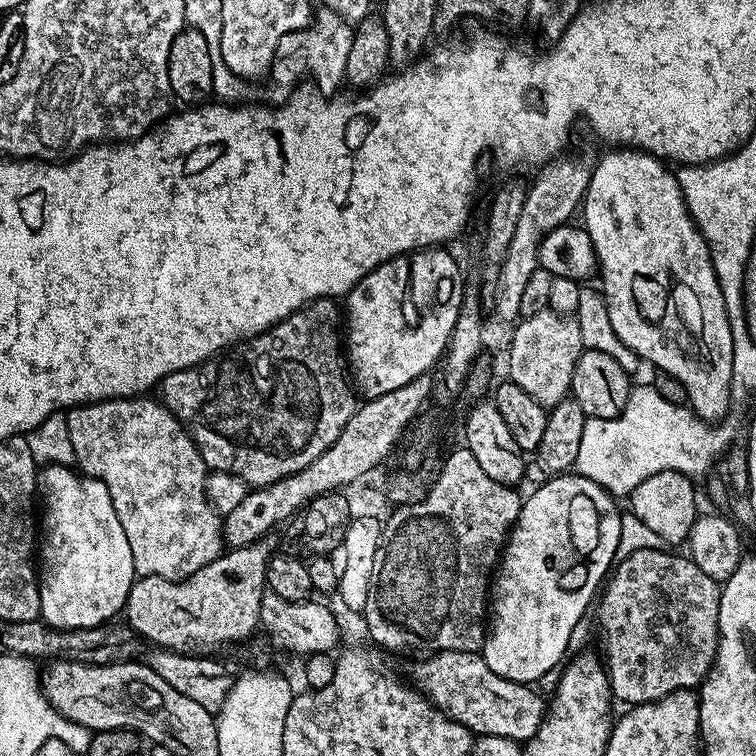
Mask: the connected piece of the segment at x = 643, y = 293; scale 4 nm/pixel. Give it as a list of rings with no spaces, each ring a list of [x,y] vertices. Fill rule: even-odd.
[[[612,150],[609,156],[604,156],[592,169],[592,177],[589,180],[582,201],[582,214],[584,220],[582,226],[590,234],[590,242],[594,242],[596,251],[596,262],[598,265],[598,280],[604,283],[602,295],[606,302],[606,314],[610,316],[610,326],[614,328],[614,334],[635,356],[641,361],[653,364],[653,369],[670,374],[686,386],[688,395],[687,403],[696,415],[709,422],[723,421],[723,416],[727,414],[728,407],[734,404],[732,399],[732,367],[734,366],[734,338],[730,330],[730,322],[726,314],[726,302],[722,298],[722,290],[718,286],[718,278],[714,274],[712,259],[708,253],[708,243],[702,238],[702,234],[696,229],[696,223],[692,221],[692,216],[688,213],[688,208],[684,205],[682,192],[676,181],[675,171],[665,161],[658,160],[647,152],[639,150]],[[627,256],[644,256],[640,264],[635,264],[632,260],[627,260]]]

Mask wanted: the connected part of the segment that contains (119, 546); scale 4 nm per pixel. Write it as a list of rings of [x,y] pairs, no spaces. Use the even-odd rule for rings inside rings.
[[[45,464],[36,478],[38,504],[44,507],[42,516],[42,543],[38,548],[38,579],[40,581],[40,619],[49,628],[78,630],[107,625],[111,616],[125,611],[128,595],[138,577],[134,570],[134,558],[130,554],[130,542],[126,542],[126,530],[114,514],[114,502],[110,502],[110,490],[100,480],[81,474],[67,464]]]

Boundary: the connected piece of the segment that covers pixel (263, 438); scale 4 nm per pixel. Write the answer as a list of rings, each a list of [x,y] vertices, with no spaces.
[[[332,298],[316,300],[265,332],[241,340],[231,350],[203,360],[194,368],[178,370],[160,381],[159,399],[187,428],[205,468],[229,472],[258,489],[310,466],[335,442],[358,407],[346,371],[342,336],[336,333],[342,328],[342,312],[336,309],[336,304]]]

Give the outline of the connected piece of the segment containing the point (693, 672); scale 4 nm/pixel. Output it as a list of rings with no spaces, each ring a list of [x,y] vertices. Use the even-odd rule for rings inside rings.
[[[636,548],[629,556],[621,555],[595,609],[608,685],[624,706],[645,704],[674,690],[695,689],[704,683],[716,657],[721,585],[710,574],[702,574],[687,555],[675,556],[675,551],[660,548]]]

